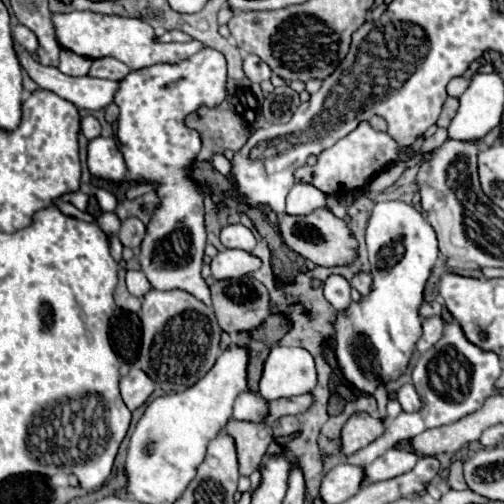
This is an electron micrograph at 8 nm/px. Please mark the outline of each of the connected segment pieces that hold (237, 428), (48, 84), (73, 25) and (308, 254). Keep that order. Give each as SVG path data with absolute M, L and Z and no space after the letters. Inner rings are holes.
M231 420L225 430L235 438L237 456L239 456L239 472L243 476L251 476L251 472L261 466L267 454L267 448L273 440L271 426Z
M15 44L15 50L19 54L21 66L27 70L29 78L37 82L37 86L47 88L61 98L73 102L81 110L101 110L107 108L113 102L113 94L117 90L117 82L113 80L101 80L101 78L91 78L91 76L65 76L59 72L59 68L47 68L39 64L27 50L21 50Z
M69 12L69 14L55 14L53 24L57 30L57 40L63 48L73 50L87 58L103 58L111 56L127 64L131 70L157 64L157 62L179 62L189 56L193 56L197 50L201 50L201 42L191 40L185 44L159 44L155 42L153 28L139 20L139 18L121 18L121 16L109 16L109 14L95 14L95 12Z
M315 210L313 214L305 214L305 218L293 218L291 214L283 214L279 220L279 232L283 236L283 242L301 254L303 258L309 258L313 264L321 266L339 266L347 264L355 258L357 242L351 236L345 222L337 216L333 216L329 210Z

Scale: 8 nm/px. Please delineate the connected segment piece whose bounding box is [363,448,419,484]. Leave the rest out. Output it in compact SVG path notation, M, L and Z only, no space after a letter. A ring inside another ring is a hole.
M391 448L383 456L379 456L373 464L365 466L365 482L363 484L389 480L389 478L395 478L399 474L405 474L417 464L417 460L419 460L419 456L411 450Z

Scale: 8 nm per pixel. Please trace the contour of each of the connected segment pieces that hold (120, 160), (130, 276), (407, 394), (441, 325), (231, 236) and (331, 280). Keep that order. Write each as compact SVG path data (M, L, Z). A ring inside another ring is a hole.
M95 138L89 142L87 166L95 178L109 182L123 182L127 176L127 166L121 150L113 138Z
M127 270L127 290L137 296L137 298L143 298L149 290L151 290L151 284L147 282L145 274L143 272L133 272L133 270Z
M405 384L401 390L399 390L399 402L401 402L401 408L405 412L417 412L421 408L421 398L419 394L415 392L413 384Z
M441 314L437 316L429 316L423 320L423 336L417 342L417 350L425 352L431 346L435 346L441 340L441 334L445 330L445 320L441 318Z
M227 224L221 230L221 242L225 248L241 248L247 252L255 248L255 238L243 224Z
M331 274L323 284L323 292L325 292L327 302L339 310L347 308L351 302L351 284L341 274Z

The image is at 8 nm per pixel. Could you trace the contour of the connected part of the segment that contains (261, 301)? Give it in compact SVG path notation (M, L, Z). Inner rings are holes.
M251 276L217 280L211 286L211 296L213 296L213 308L215 308L215 314L217 314L219 326L229 334L241 332L241 330L253 330L271 314L267 288L255 278L253 278L253 284L251 284Z

